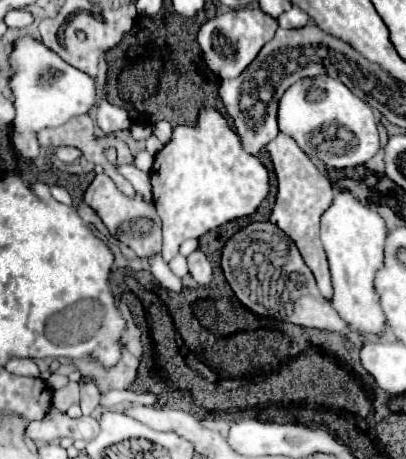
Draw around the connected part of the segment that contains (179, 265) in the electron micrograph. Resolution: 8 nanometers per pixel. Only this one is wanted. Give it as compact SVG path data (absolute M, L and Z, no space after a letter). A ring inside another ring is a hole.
M176 255L172 261L170 261L170 269L174 275L178 277L184 277L188 273L188 267L186 267L186 257L184 255Z

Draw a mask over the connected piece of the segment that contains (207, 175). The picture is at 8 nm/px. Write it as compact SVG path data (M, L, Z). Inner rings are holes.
M202 109L194 127L178 125L170 143L158 151L152 167L152 193L158 217L162 221L162 257L164 261L170 261L178 253L180 243L188 237L202 237L206 231L232 219L252 215L268 195L268 171L254 155L244 151L238 135L228 125L224 115L220 115L216 109Z

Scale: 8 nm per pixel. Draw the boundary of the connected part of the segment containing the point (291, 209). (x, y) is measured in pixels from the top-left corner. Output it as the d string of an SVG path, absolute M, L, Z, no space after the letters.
M280 133L278 137L274 137L266 145L266 151L272 159L274 173L278 177L278 195L276 195L276 205L272 209L272 215L270 215L270 223L276 225L278 229L282 229L296 243L298 251L302 253L302 259L306 261L306 265L312 269L312 273L316 277L320 293L330 301L330 295L334 293L334 289L332 289L326 253L320 243L318 225L320 225L320 215L332 203L334 189L332 189L330 181L318 171L318 167L308 159L308 155L288 135Z

